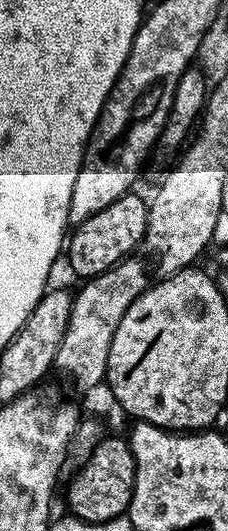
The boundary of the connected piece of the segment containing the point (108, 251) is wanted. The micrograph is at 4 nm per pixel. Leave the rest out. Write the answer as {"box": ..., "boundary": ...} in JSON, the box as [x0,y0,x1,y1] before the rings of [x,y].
{"box":[67,193,148,280],"boundary":[[[130,193],[119,197],[119,201],[111,201],[107,209],[99,209],[99,213],[87,217],[87,221],[76,224],[67,239],[70,269],[81,275],[82,280],[87,280],[114,267],[144,239],[148,212],[146,200],[141,200],[137,193]]]}

